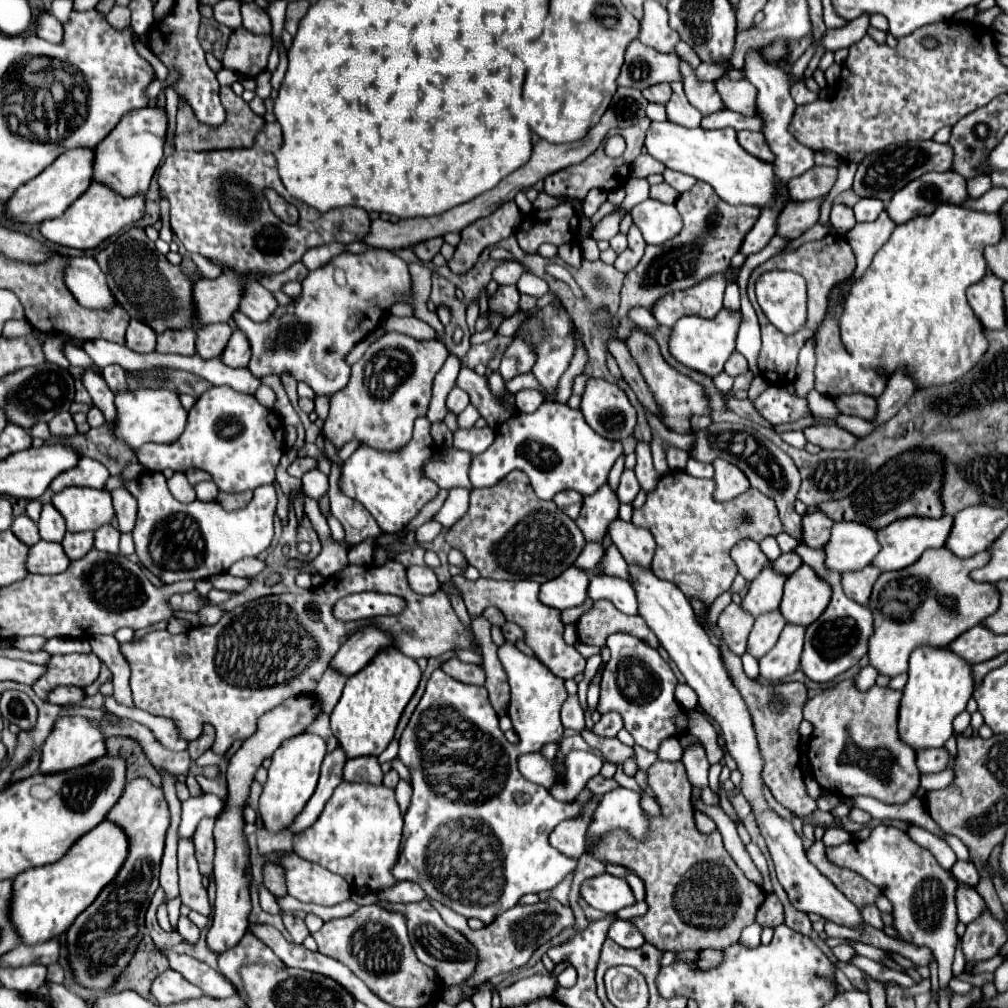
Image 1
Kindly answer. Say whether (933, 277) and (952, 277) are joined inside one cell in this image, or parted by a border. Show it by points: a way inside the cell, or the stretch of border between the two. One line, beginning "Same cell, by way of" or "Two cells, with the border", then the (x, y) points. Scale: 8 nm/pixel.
Same cell, by way of (941, 283)

